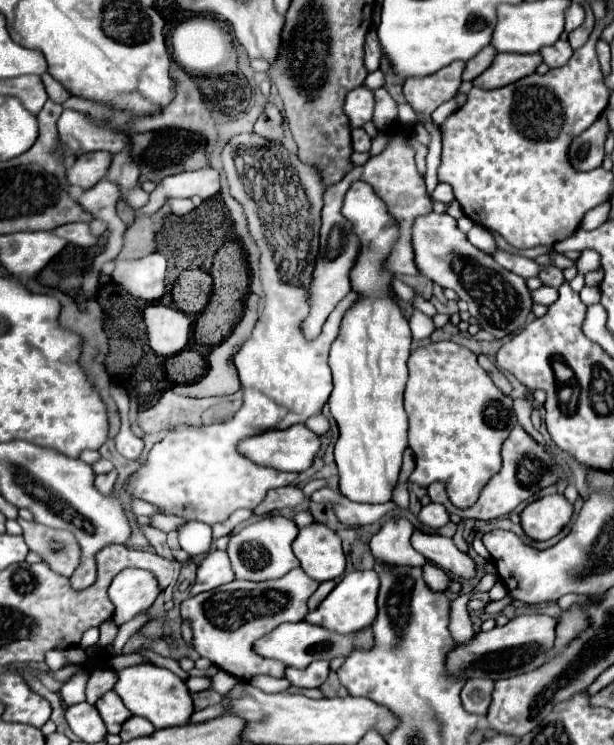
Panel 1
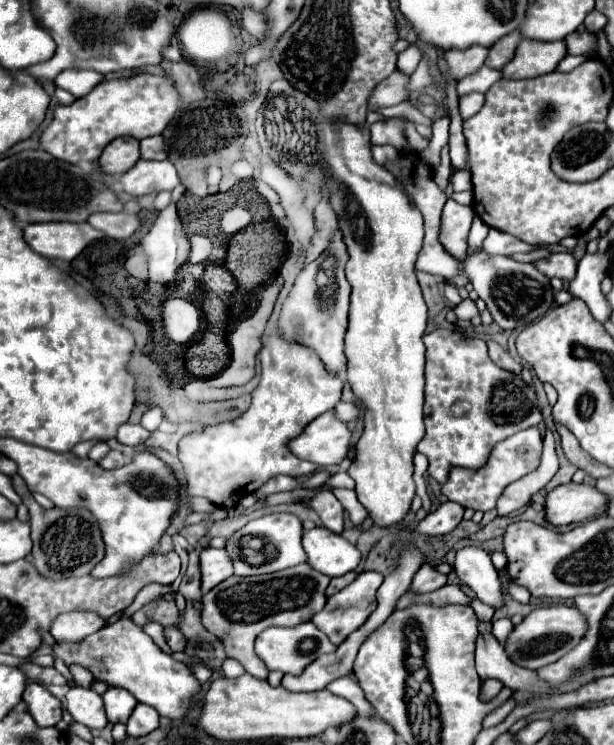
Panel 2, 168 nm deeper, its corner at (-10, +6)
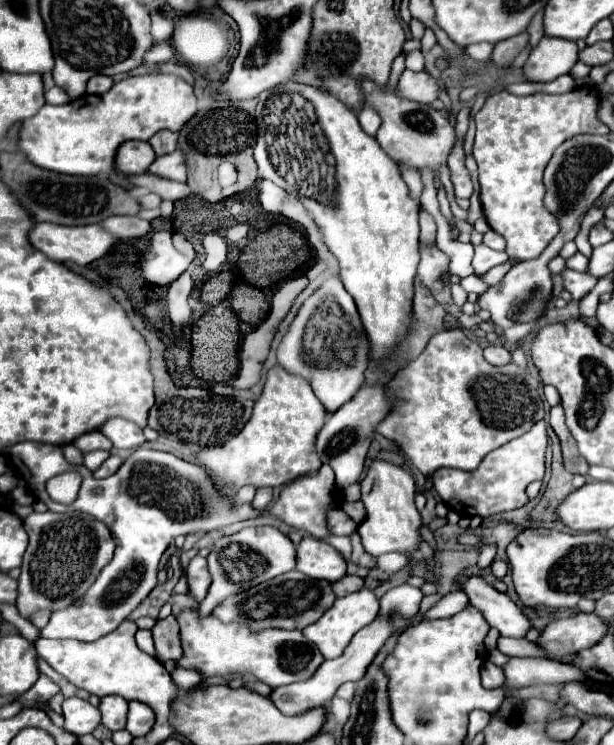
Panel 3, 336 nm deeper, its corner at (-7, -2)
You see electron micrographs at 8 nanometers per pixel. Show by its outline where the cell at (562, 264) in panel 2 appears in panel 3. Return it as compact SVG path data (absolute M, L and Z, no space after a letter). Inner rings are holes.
M565 268L559 276L563 278L563 288L573 296L573 300L581 300L597 284L597 278L575 272L571 268Z

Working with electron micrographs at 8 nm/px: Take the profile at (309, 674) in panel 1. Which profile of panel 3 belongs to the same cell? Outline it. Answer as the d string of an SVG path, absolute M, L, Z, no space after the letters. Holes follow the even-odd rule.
M393 612L393 614L387 614L387 616L381 616L381 618L375 618L371 624L367 624L365 628L361 628L353 640L349 642L349 646L345 648L345 652L339 656L339 658L333 658L333 660L325 660L319 670L305 682L295 682L295 684L287 684L287 686L279 686L273 690L271 694L271 700L273 704L283 712L283 714L301 714L309 708L315 708L315 706L323 706L325 702L329 702L333 698L333 694L337 692L337 688L343 684L343 682L353 682L353 680L359 680L363 678L367 666L373 662L373 658L379 654L379 650L385 646L385 642L389 640L389 636L393 636L397 630L401 630L403 626L407 626L407 622L411 622L409 618L403 618L401 614Z

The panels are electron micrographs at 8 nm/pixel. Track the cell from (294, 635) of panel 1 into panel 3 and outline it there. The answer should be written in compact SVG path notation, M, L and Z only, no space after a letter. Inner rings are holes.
M183 610L177 620L181 626L181 644L185 652L177 664L185 668L197 668L205 678L223 676L229 672L251 672L257 676L257 680L277 688L281 684L293 684L311 678L325 660L319 648L311 644L301 630L269 628L253 634L245 626L223 624L213 616L199 618L197 610Z

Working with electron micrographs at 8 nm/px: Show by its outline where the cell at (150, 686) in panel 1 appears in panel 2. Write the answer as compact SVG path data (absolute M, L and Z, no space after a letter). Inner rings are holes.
M122 616L114 624L100 628L80 642L56 642L54 654L62 658L66 666L84 666L92 672L94 680L104 680L108 686L126 688L138 702L156 708L160 716L172 720L184 718L192 704L192 696L200 692L200 682L192 676L190 668L164 654L128 616Z

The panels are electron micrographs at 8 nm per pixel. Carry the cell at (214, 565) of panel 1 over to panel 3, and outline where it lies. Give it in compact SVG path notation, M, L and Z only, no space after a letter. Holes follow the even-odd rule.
M195 556L189 566L187 566L187 582L189 582L189 592L191 596L201 602L211 586L211 574L207 568L207 558L203 556Z

